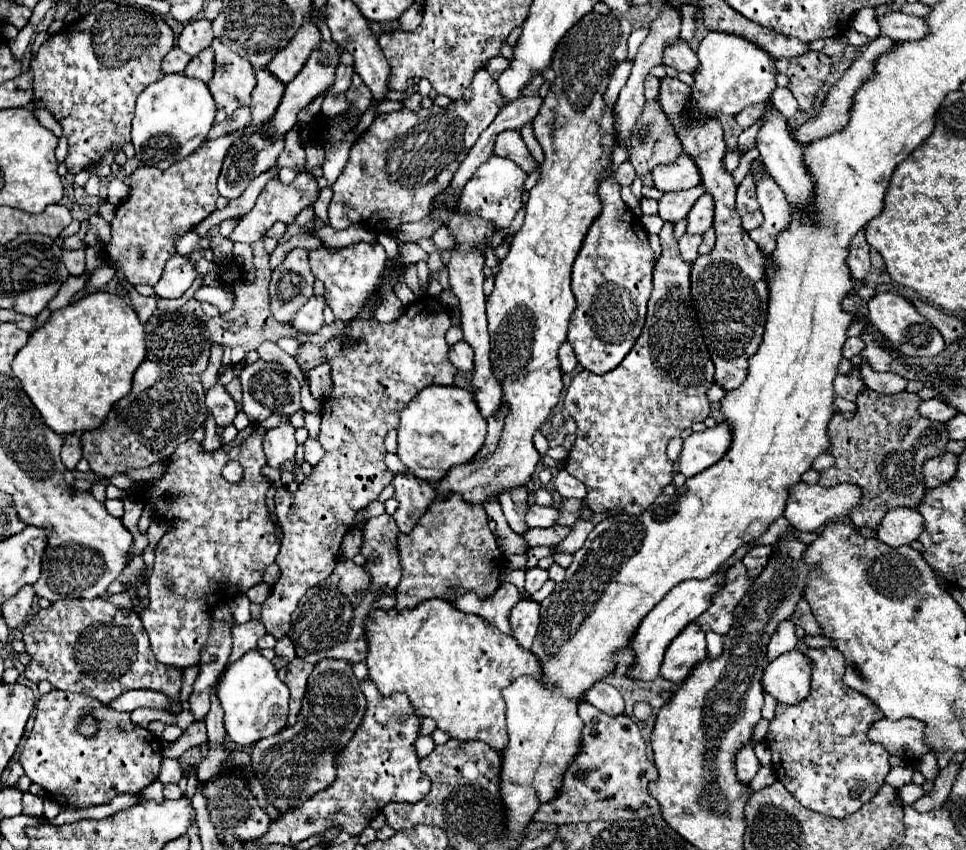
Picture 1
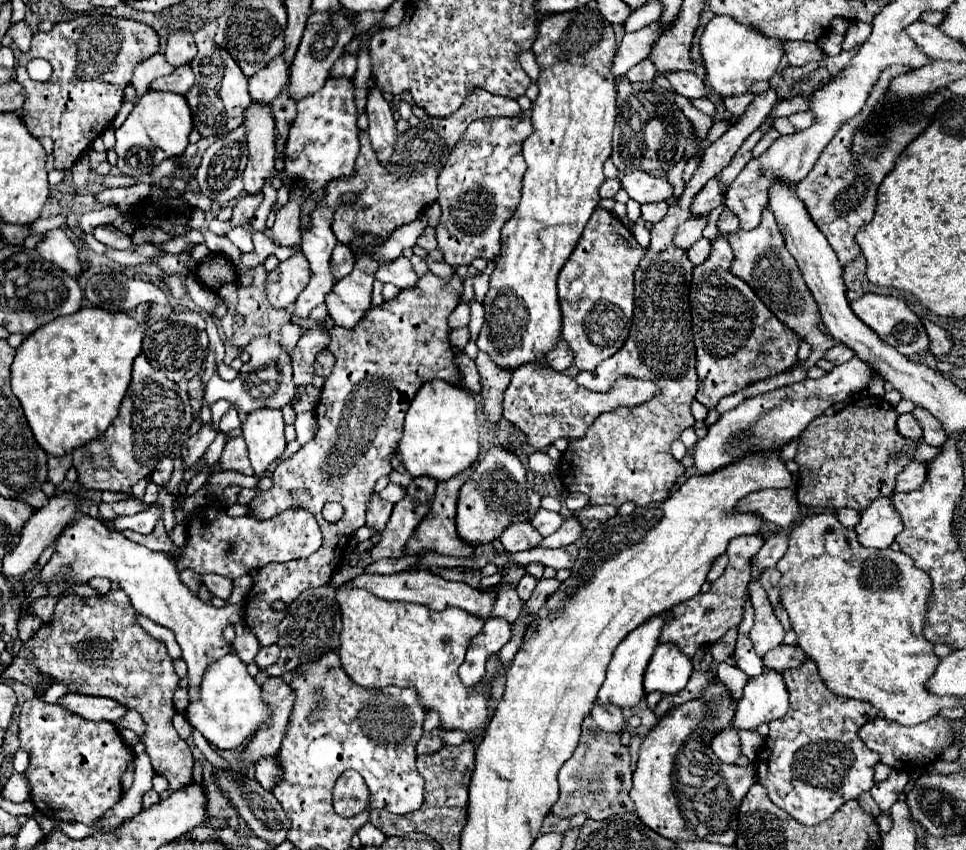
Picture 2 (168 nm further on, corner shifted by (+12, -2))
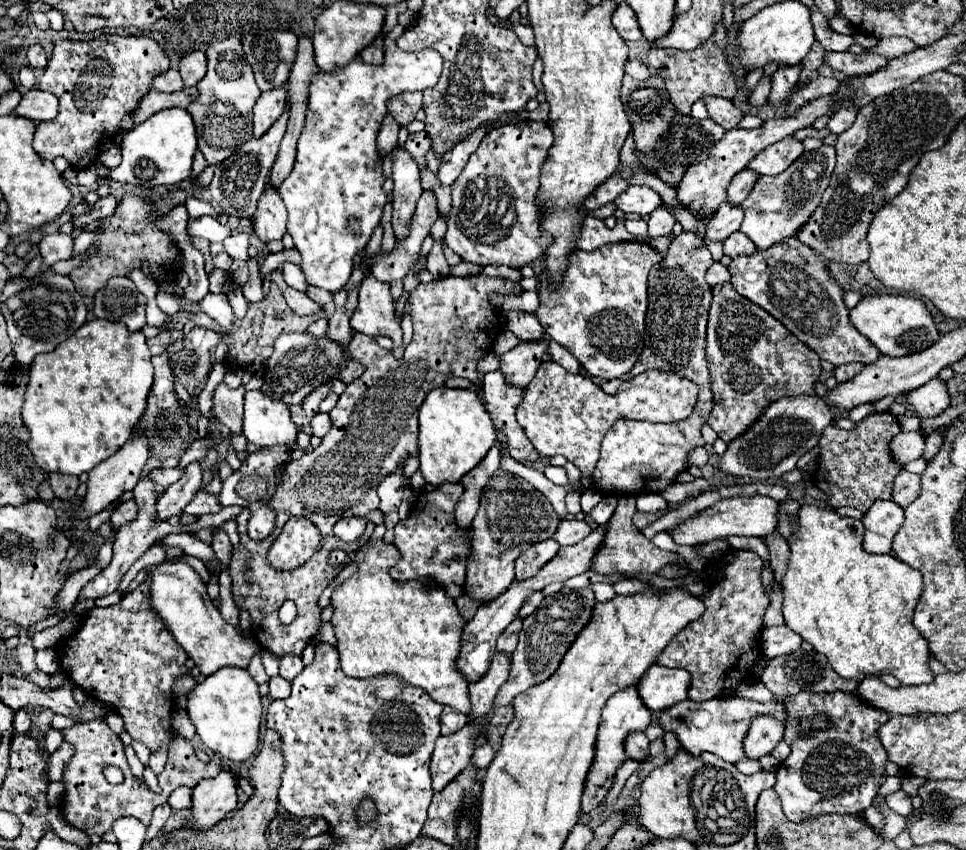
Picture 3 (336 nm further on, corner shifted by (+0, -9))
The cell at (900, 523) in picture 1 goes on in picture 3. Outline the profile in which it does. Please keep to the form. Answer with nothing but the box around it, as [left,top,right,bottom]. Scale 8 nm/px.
[862,500,904,554]

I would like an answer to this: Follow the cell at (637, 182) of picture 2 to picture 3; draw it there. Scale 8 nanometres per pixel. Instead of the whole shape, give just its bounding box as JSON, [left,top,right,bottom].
[614,186,664,216]

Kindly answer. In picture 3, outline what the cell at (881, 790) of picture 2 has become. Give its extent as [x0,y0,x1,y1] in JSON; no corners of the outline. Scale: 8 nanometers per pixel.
[886,790,912,818]

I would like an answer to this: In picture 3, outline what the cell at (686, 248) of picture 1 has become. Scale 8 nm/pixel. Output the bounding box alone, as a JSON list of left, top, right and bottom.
[706,202,742,240]

